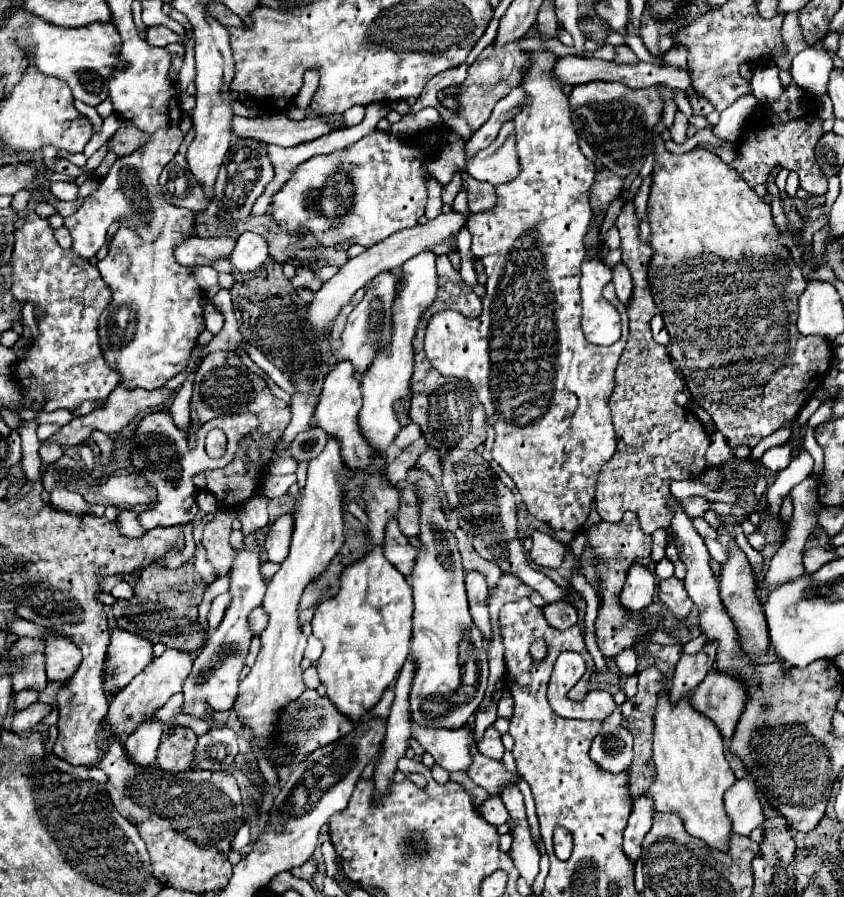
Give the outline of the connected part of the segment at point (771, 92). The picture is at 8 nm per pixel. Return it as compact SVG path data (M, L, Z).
M763 63L755 69L751 87L753 87L753 95L757 95L757 101L769 103L769 99L777 99L777 95L781 95L783 85L781 85L777 73L779 73L779 69L775 63Z

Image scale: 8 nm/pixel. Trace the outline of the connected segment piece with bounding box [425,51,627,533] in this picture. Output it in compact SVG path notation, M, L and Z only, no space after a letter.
M531 51L529 53L529 71L525 71L525 77L521 81L521 85L525 87L525 99L521 103L521 111L515 115L515 129L517 129L517 153L521 159L521 175L513 181L513 183L505 183L505 185L497 185L497 205L491 211L485 213L477 213L469 217L467 229L473 235L473 243L471 243L471 251L473 255L483 263L485 267L485 299L483 299L483 313L477 319L467 319L457 311L441 311L435 313L427 325L425 331L425 353L429 357L429 361L433 363L433 367L437 371L441 371L441 375L449 375L449 377L459 377L459 379L467 379L475 391L477 397L481 401L481 405L487 411L487 423L495 429L495 447L491 451L493 459L503 467L503 471L513 479L515 487L519 489L527 511L547 523L551 529L555 531L581 531L589 511L591 511L591 501L595 499L595 489L597 489L597 477L601 473L601 467L615 455L617 449L617 435L613 429L613 421L611 421L611 409L609 409L609 397L613 395L613 387L615 387L615 369L619 363L619 357L625 349L627 343L627 335L623 333L621 339L617 343L613 343L611 347L599 347L593 345L585 339L583 331L581 331L581 289L579 289L579 277L581 277L581 265L585 259L585 247L583 247L583 239L587 233L587 227L591 223L591 205L589 205L589 187L595 179L595 165L581 153L579 143L577 143L577 133L573 129L573 121L571 121L571 107L569 107L569 99L565 95L565 85L555 79L553 75L553 65L557 63L557 55L553 51Z

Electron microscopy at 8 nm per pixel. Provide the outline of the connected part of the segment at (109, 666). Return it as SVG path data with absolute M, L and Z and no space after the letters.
M115 627L105 661L103 691L107 699L125 689L135 675L139 675L153 659L153 645L139 635Z

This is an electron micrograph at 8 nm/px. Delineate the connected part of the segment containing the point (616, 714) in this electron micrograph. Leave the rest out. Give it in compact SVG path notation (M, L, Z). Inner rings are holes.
M615 709L605 721L591 745L591 759L613 773L625 771L633 761L633 735L623 727L621 711Z

